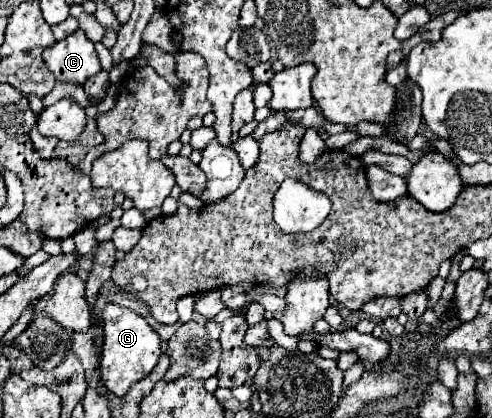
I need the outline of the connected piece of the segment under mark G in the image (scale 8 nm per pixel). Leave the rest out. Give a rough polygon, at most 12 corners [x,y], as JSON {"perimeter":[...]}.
{"perimeter":[[106,305],[102,383],[124,397],[156,367],[162,339],[144,317]]}

